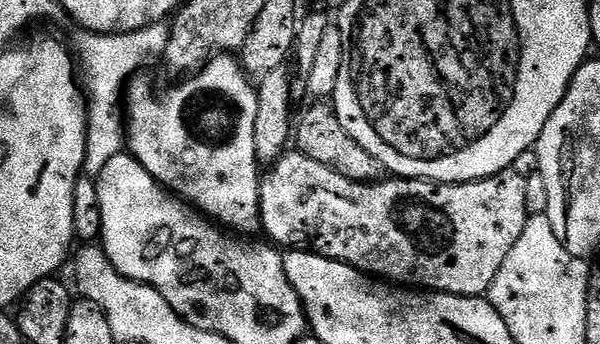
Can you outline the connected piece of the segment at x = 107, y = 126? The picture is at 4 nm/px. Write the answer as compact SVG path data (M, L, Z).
M163 22L160 24L150 24L147 28L142 29L140 32L116 32L113 34L103 34L101 32L87 32L85 30L78 30L78 33L74 36L74 44L72 43L72 52L76 57L77 63L82 63L82 76L86 79L86 96L84 92L84 100L88 107L84 112L84 121L85 121L85 143L86 143L86 161L82 163L82 172L85 173L87 177L97 178L100 174L100 170L104 170L104 166L108 164L108 162L112 162L112 158L116 158L120 155L124 148L124 124L120 119L118 121L118 108L120 112L120 95L123 93L124 87L127 85L126 79L129 78L130 75L133 74L134 71L137 70L138 67L141 66L142 63L145 62L149 56L158 56L161 57L163 53L166 51L166 43L168 42L168 38L170 37L170 24Z

